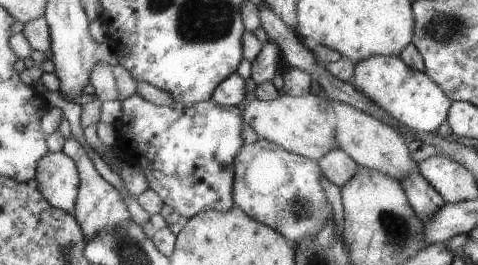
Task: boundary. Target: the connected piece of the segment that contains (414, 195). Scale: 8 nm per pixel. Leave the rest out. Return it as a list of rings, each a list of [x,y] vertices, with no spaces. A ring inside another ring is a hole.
[[[419,168],[417,171],[411,171],[401,184],[417,216],[422,221],[429,221],[447,202],[444,196],[423,176]]]

